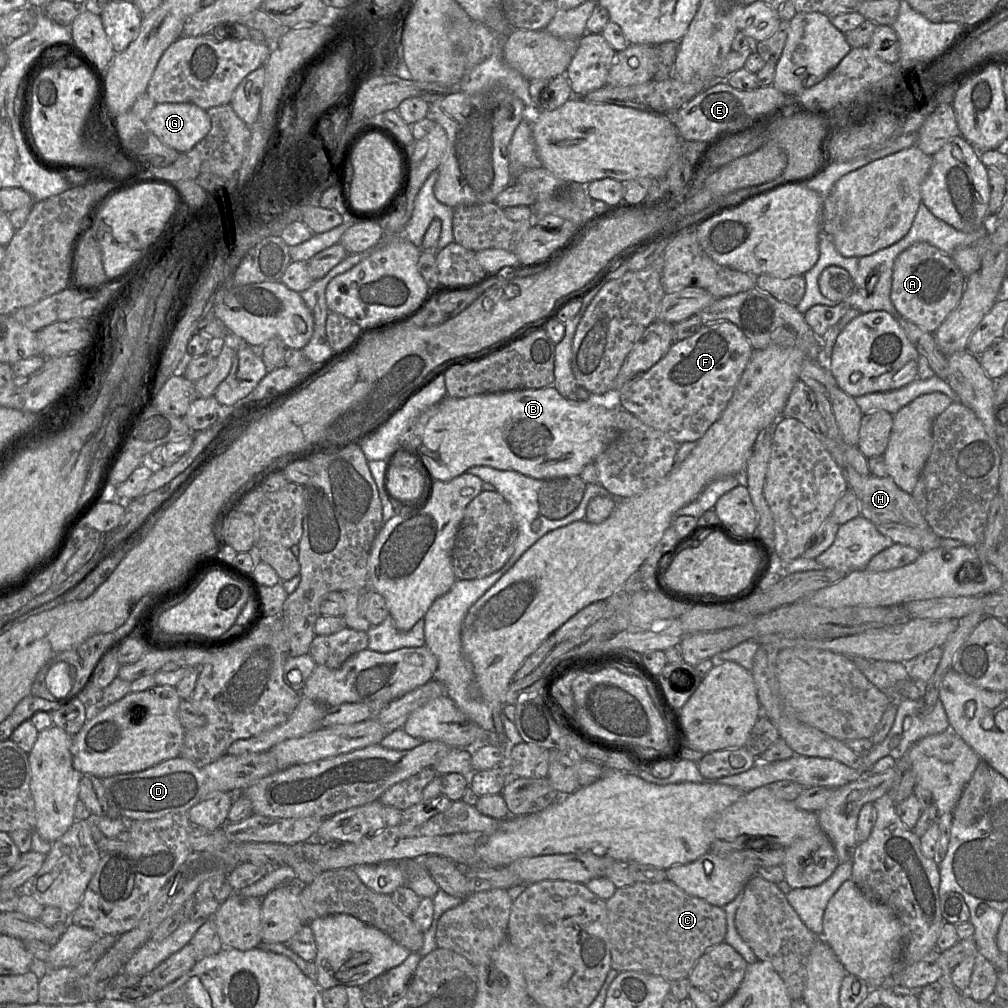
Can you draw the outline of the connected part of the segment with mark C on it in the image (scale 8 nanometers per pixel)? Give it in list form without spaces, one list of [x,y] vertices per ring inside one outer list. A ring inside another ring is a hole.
[[[669,880],[659,883],[636,882],[631,886],[617,888],[614,895],[605,902],[611,946],[611,968],[618,972],[638,971],[659,975],[669,981],[686,978],[705,951],[724,942],[726,936],[727,920],[723,907],[691,896]]]

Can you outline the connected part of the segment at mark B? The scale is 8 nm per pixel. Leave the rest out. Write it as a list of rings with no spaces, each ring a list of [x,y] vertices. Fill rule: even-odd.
[[[551,385],[466,398],[446,396],[420,414],[410,430],[404,434],[404,441],[393,450],[418,456],[435,481],[450,481],[473,466],[516,471],[535,479],[548,480],[580,475],[583,468],[594,463],[617,438],[618,433],[615,408],[594,405],[587,400],[566,398]]]

